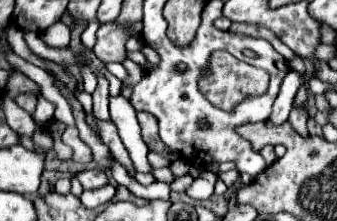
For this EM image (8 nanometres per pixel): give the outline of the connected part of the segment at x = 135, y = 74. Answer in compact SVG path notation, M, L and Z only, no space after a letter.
M125 59L123 61L123 65L128 71L129 75L127 79L123 81L122 88L134 87L142 79L144 71L140 66L138 66L138 64L129 59Z

